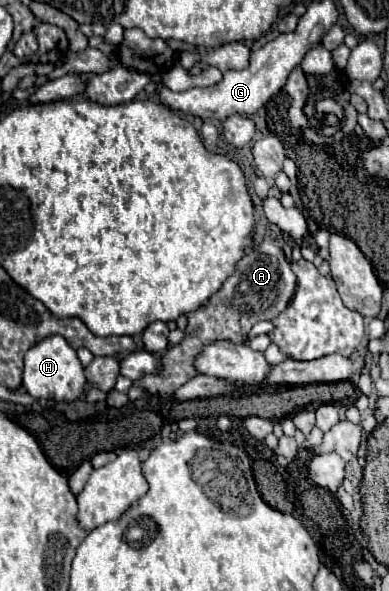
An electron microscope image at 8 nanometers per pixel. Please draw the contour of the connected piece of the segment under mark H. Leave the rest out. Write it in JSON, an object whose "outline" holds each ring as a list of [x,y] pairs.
{"outline":[[[50,335],[40,339],[30,347],[24,355],[24,371],[22,385],[36,399],[58,399],[58,401],[74,401],[84,393],[86,377],[84,367],[76,355],[76,351],[62,339],[60,335]]]}

